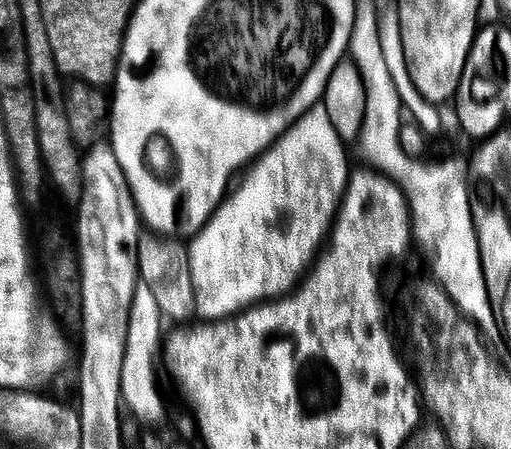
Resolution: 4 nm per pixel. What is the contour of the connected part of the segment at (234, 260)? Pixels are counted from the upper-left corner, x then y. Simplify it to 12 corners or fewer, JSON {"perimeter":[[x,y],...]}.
{"perimeter":[[325,108],[254,161],[190,241],[193,308],[282,298],[349,179]]}

